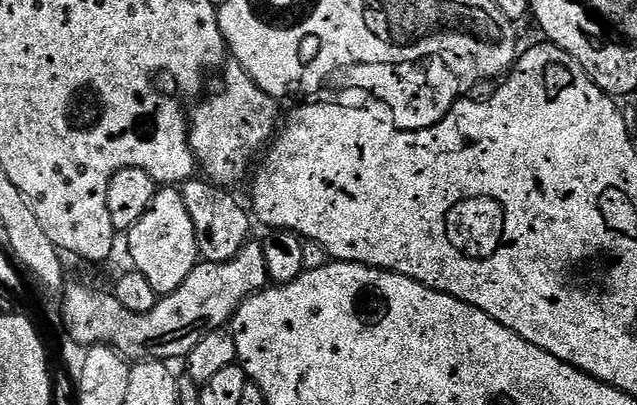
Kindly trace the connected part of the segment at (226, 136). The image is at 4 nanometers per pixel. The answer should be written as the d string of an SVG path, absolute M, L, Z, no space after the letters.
M227 62L221 75L222 88L211 99L204 100L189 116L190 148L194 150L201 174L209 182L234 189L237 183L245 181L246 174L248 179L256 160L275 138L280 127L280 103L264 93L257 79L248 77L239 63Z

